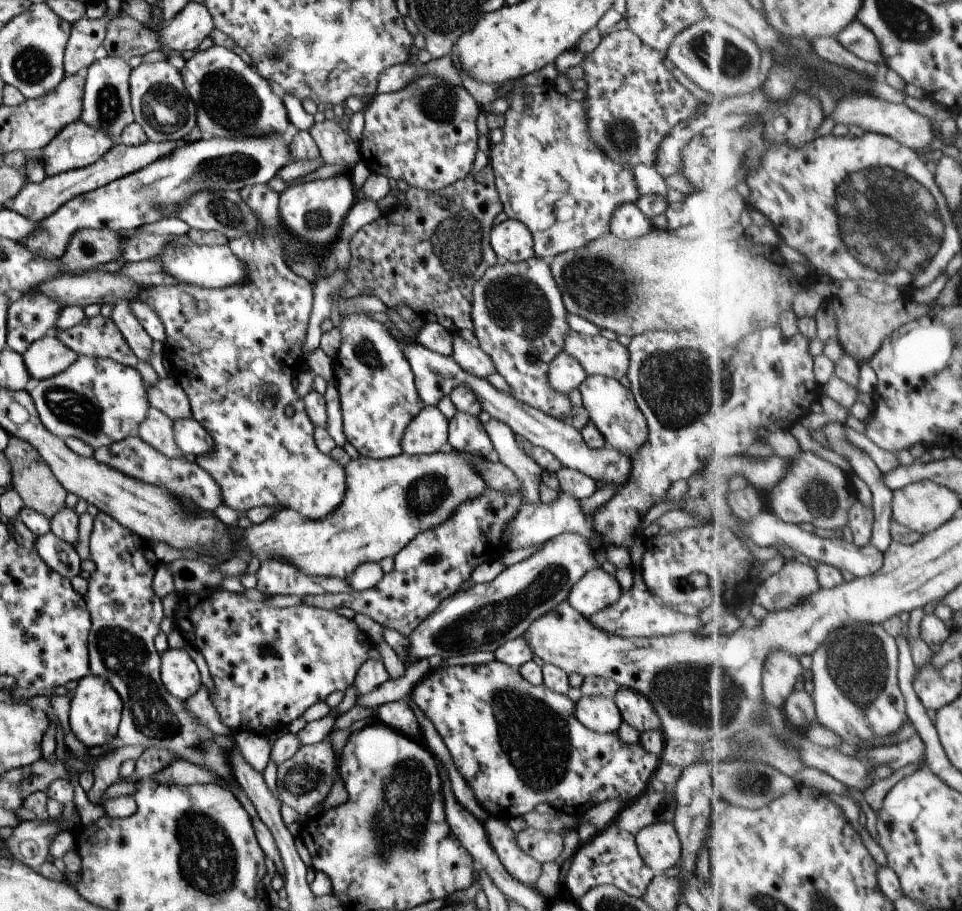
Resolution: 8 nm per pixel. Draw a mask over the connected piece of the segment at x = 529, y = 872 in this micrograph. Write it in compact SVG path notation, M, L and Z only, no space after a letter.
M490 818L483 824L489 844L504 869L516 881L533 887L542 873L542 865L517 846L515 833L502 820Z

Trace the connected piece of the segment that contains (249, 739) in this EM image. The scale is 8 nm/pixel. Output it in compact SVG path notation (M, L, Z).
M247 731L235 732L232 737L241 756L263 775L268 766L271 754L270 739L267 734L248 733Z

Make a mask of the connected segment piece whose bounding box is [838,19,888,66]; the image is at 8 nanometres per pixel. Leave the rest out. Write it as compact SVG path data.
M857 19L851 26L848 26L838 39L844 47L854 52L860 58L874 62L883 63L888 66L888 60L882 51L878 36Z

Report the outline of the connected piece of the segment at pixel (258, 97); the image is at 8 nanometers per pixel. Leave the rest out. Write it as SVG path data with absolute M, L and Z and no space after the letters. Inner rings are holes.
M214 45L208 50L198 50L188 61L179 66L183 77L184 87L190 94L197 109L197 126L203 131L205 137L219 137L242 139L245 137L258 137L268 133L283 134L290 120L281 99L282 94L263 77L260 77L254 65L248 65L238 54Z

